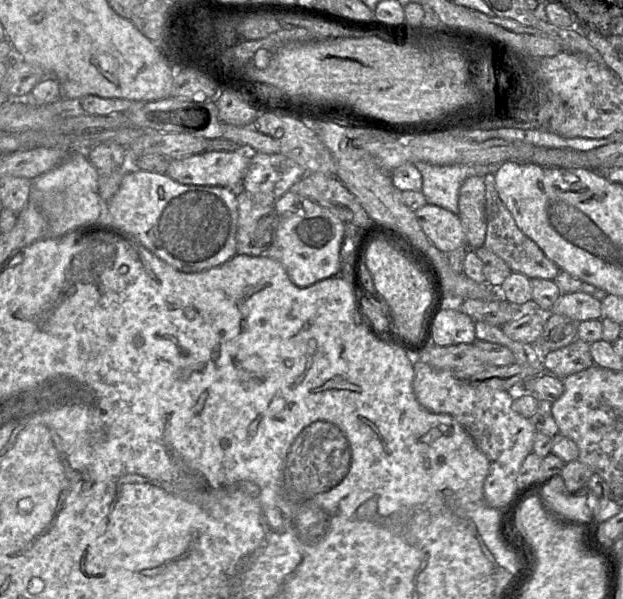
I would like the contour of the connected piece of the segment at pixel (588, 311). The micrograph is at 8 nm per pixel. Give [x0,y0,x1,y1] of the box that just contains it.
[551,292,602,322]

